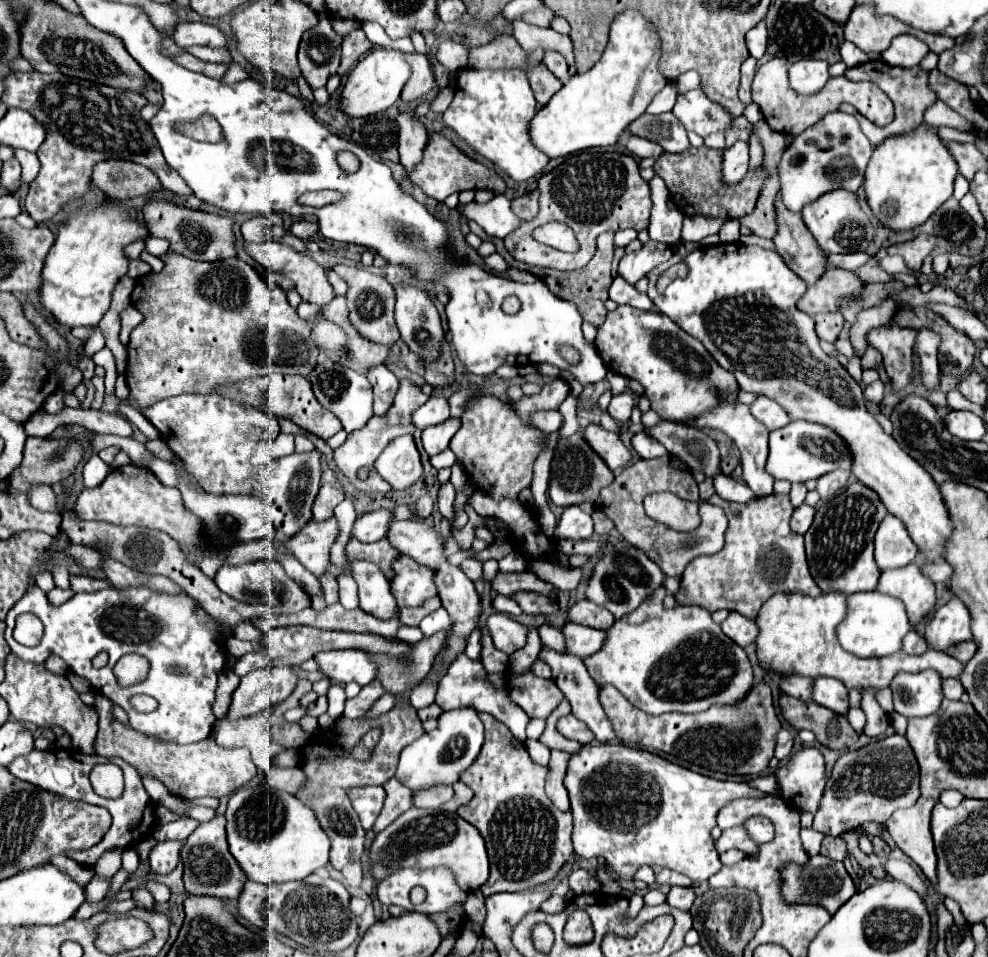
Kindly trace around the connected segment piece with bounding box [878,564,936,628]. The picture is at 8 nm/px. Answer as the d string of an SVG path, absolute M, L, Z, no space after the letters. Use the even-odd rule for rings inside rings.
M916 564L884 570L878 580L878 592L896 596L904 602L912 628L916 628L920 620L924 620L924 616L934 610L936 604L934 584L926 576L922 576Z

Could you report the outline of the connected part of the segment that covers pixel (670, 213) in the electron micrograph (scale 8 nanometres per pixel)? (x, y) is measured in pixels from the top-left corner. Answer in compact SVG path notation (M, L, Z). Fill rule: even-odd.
M654 176L650 180L650 188L652 188L652 218L650 218L650 240L654 242L662 242L668 246L674 246L682 240L680 232L682 232L682 220L684 214L678 210L668 210L668 188L664 184L664 180L660 180L660 176Z

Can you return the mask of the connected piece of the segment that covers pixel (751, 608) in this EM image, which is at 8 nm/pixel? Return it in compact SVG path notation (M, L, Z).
M714 494L708 502L722 506L728 518L726 544L724 550L712 556L696 556L686 566L680 588L674 596L680 606L700 606L708 612L726 608L754 620L762 602L766 602L778 590L800 592L808 596L822 594L808 570L804 536L790 530L790 516L794 512L794 506L790 504L788 496L770 494L730 506L730 502Z

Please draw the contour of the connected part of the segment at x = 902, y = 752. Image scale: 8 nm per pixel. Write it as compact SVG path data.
M894 734L842 754L834 764L830 778L826 780L824 796L812 828L822 834L840 836L864 822L886 822L894 810L916 804L920 796L918 774L918 762L906 736Z

